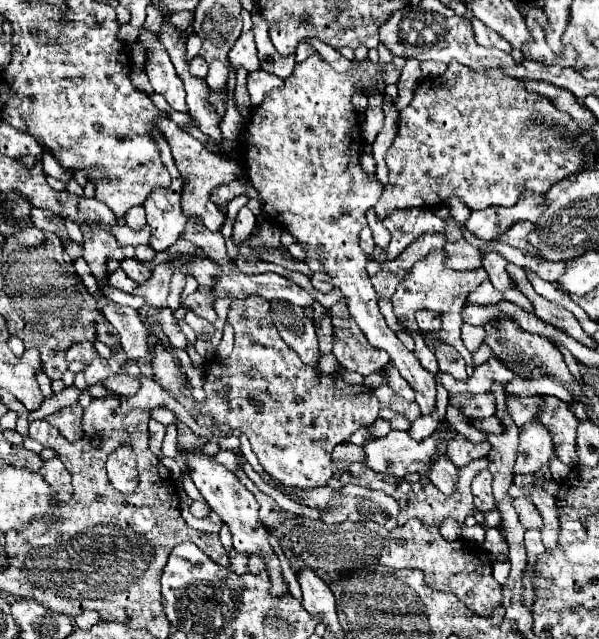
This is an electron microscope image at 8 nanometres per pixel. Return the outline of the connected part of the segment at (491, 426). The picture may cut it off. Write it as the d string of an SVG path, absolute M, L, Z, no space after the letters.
M495 416L485 418L485 420L477 420L477 422L475 422L475 426L477 426L479 430L487 430L487 432L497 434L497 436L503 432L503 426L501 426L501 422L499 422Z

